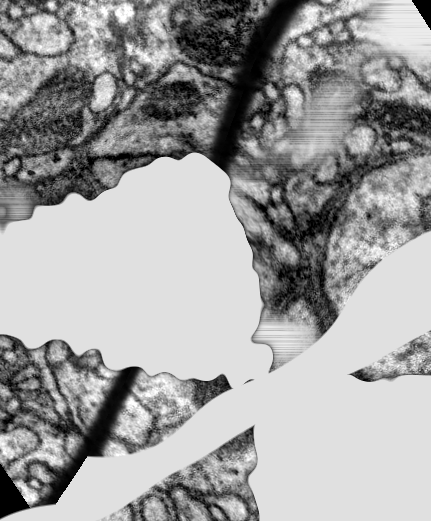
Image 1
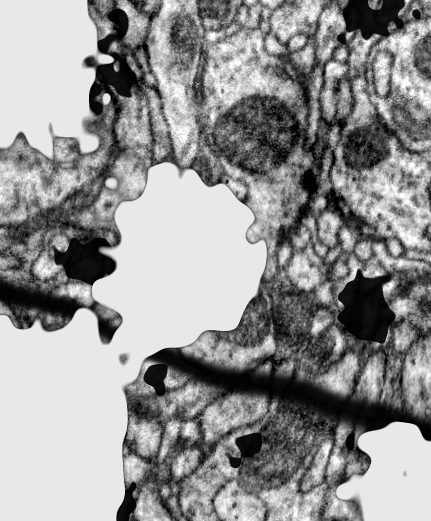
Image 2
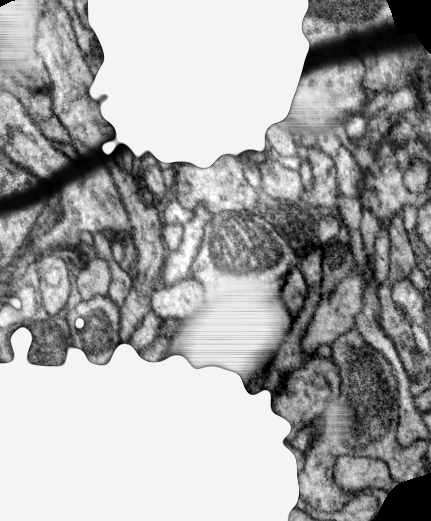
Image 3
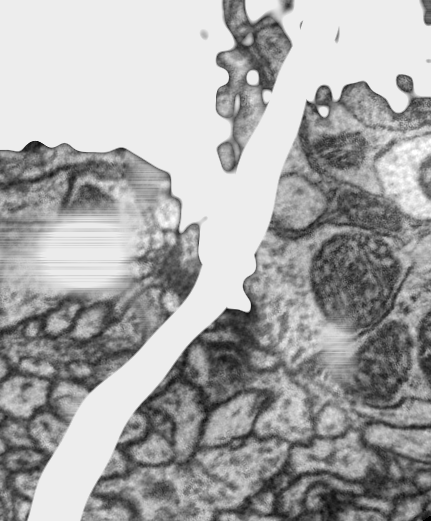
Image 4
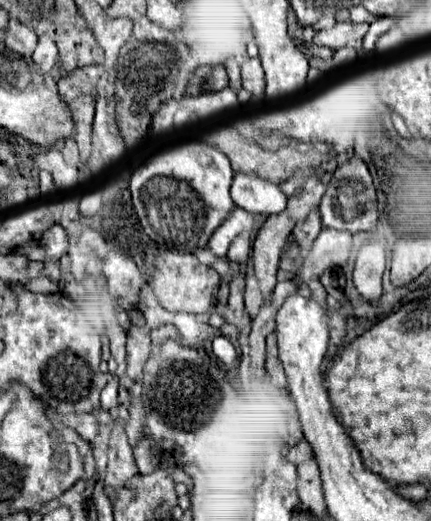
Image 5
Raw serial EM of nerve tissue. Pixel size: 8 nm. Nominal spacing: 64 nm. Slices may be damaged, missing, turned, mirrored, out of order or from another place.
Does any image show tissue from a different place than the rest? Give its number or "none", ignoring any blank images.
4

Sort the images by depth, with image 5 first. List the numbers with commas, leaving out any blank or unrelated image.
5, 3, 2, 1

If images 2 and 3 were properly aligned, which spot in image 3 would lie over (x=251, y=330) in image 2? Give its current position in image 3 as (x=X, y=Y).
(x=264, y=252)

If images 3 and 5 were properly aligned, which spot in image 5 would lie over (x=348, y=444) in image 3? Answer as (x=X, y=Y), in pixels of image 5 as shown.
(x=176, y=52)

